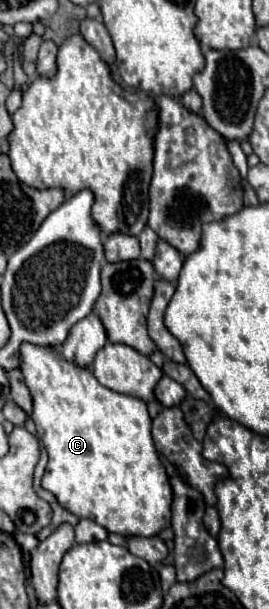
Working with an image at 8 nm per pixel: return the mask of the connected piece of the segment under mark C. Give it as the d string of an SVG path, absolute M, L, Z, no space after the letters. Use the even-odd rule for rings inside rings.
M32 343L20 345L20 371L24 383L30 389L38 437L48 451L48 465L42 477L42 487L52 491L62 507L78 517L86 517L106 527L110 533L128 535L158 535L170 525L172 487L166 477L166 469L156 453L150 415L146 403L132 395L116 393L98 383L92 369L78 367L66 361L56 347L40 347Z

